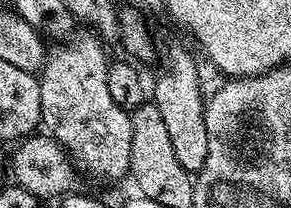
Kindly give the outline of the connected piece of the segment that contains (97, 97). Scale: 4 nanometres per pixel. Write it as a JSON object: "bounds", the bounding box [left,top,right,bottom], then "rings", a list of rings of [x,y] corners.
{"bounds":[40,38,132,179],"rings":[[[89,38],[55,46],[55,51],[53,48],[49,52],[46,65],[40,72],[41,126],[45,134],[52,136],[62,146],[70,162],[79,172],[87,171],[88,174],[95,175],[98,179],[118,179],[130,170],[132,121],[130,112],[116,105],[116,101],[112,101],[112,93],[108,93],[110,63],[108,58],[106,59],[105,49],[107,48],[97,38]]]}

